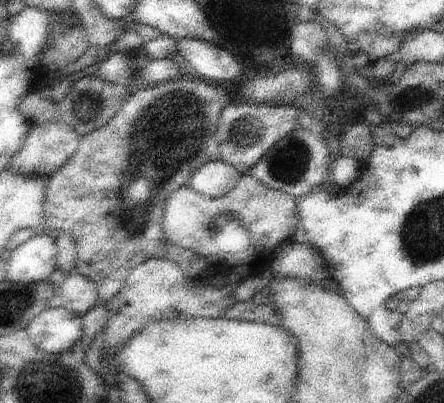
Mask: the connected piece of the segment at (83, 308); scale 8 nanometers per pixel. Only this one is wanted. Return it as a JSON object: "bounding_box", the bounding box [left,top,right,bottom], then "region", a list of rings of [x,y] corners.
{"bounding_box":[58,273,99,317],"region":[[[71,273],[64,280],[58,294],[63,299],[63,306],[74,313],[78,313],[80,317],[83,317],[83,315],[88,313],[94,305],[99,303],[96,285],[94,285],[94,282],[91,279],[88,279],[88,277],[84,275],[80,275],[80,273]]]}

